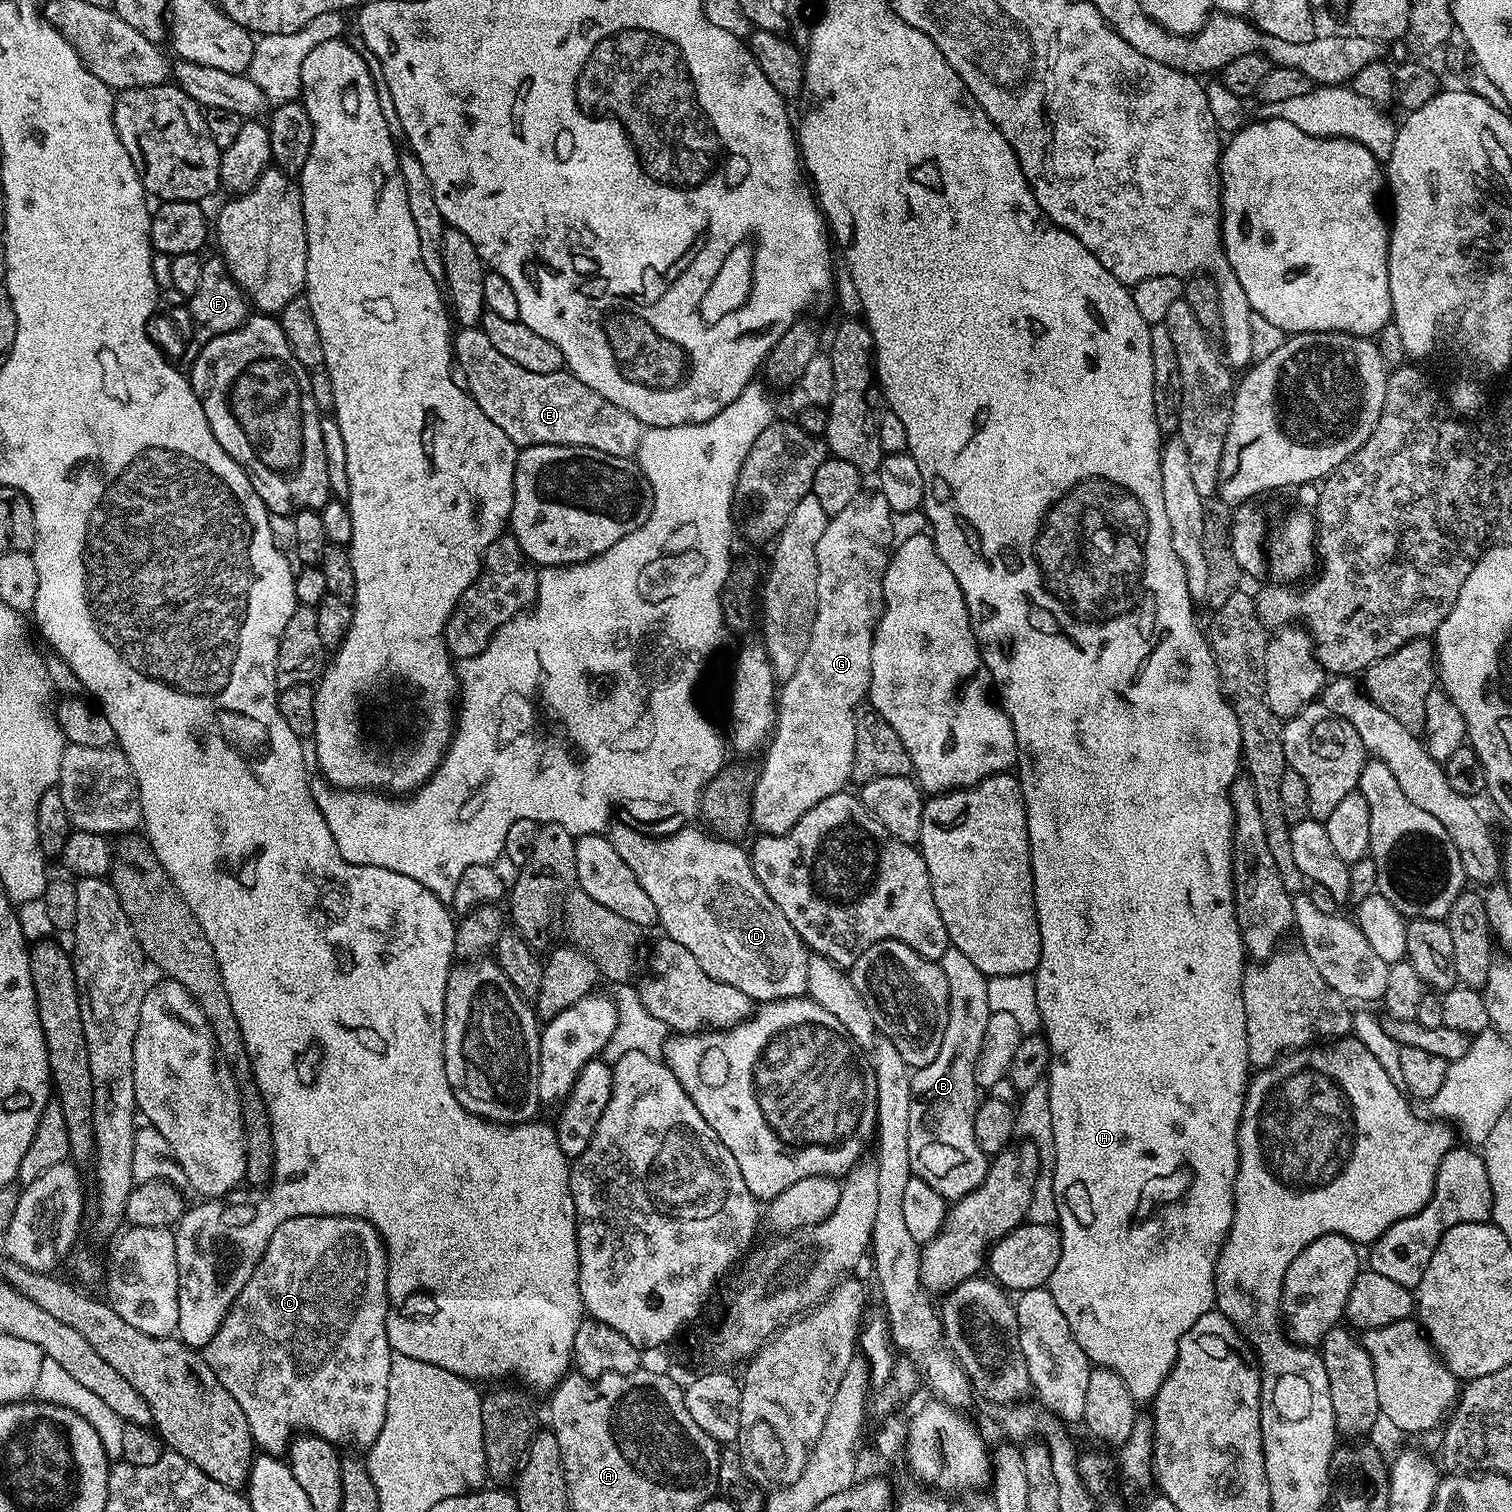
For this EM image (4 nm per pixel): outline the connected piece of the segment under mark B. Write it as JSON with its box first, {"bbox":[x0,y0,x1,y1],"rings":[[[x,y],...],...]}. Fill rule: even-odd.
{"bbox":[910,946,992,1202],"rings":[[[950,946],[942,954],[942,958],[938,963],[942,974],[946,974],[948,1021],[946,1022],[946,1034],[942,1034],[942,1046],[938,1049],[938,1055],[935,1056],[934,1062],[930,1062],[925,1068],[917,1068],[912,1072],[912,1093],[910,1094],[910,1166],[912,1167],[912,1175],[915,1179],[926,1182],[926,1186],[934,1189],[945,1202],[955,1202],[966,1194],[970,1194],[988,1176],[990,1156],[983,1152],[974,1134],[974,1118],[978,1105],[978,1097],[976,1098],[978,1089],[976,1087],[976,1079],[974,1078],[974,1070],[978,1062],[978,1050],[982,1050],[982,1038],[986,1035],[986,1022],[990,1022],[992,1011],[990,1010],[990,998],[986,998],[986,986],[988,985],[989,977],[984,976],[982,970],[978,970],[978,966],[974,966],[974,962],[970,962],[970,958],[966,958],[966,954],[962,954],[962,950]]]}

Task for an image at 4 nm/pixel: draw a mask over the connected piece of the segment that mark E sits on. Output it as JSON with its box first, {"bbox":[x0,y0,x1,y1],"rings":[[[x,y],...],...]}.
{"bbox":[452,326,645,457],"rings":[[[479,326],[475,328],[460,328],[455,333],[452,350],[454,364],[466,374],[466,382],[463,387],[468,395],[478,402],[482,414],[494,422],[494,426],[500,427],[506,438],[516,444],[517,449],[529,448],[535,444],[573,444],[574,446],[586,446],[594,450],[602,450],[602,454],[614,454],[615,456],[635,457],[640,439],[644,433],[645,425],[634,418],[634,414],[626,414],[622,406],[614,406],[614,402],[606,402],[602,394],[590,390],[586,382],[578,382],[572,373],[561,370],[554,374],[534,374],[518,366],[518,362],[510,362],[498,350],[494,350],[490,338]]]}

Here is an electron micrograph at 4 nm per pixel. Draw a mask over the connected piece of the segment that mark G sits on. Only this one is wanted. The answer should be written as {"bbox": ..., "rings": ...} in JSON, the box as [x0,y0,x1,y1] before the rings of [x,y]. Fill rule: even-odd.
{"bbox":[751,490,893,836],"rings":[[[862,490],[854,498],[854,502],[848,503],[843,510],[838,510],[838,514],[834,514],[828,521],[826,530],[822,530],[822,534],[818,538],[818,546],[816,547],[816,557],[818,558],[818,610],[816,611],[817,622],[812,628],[812,635],[808,638],[808,645],[800,659],[798,670],[794,670],[794,674],[790,674],[788,680],[783,681],[778,688],[778,707],[776,709],[776,726],[771,733],[770,739],[766,744],[766,751],[763,753],[764,765],[760,768],[760,777],[755,777],[754,783],[751,785],[752,794],[752,818],[751,823],[757,833],[765,836],[781,836],[786,834],[794,826],[794,822],[798,822],[798,818],[802,818],[802,814],[806,814],[806,810],[810,810],[810,806],[818,806],[818,802],[822,802],[822,798],[830,798],[834,794],[845,791],[846,785],[852,780],[852,763],[854,762],[854,742],[856,741],[856,721],[858,713],[856,707],[861,703],[865,703],[868,687],[870,686],[870,650],[874,642],[874,634],[876,633],[876,625],[880,622],[880,613],[884,611],[884,575],[886,574],[886,566],[890,549],[893,547],[892,542],[892,514],[890,506],[886,502],[886,498],[882,498],[882,494],[878,490]]]}

